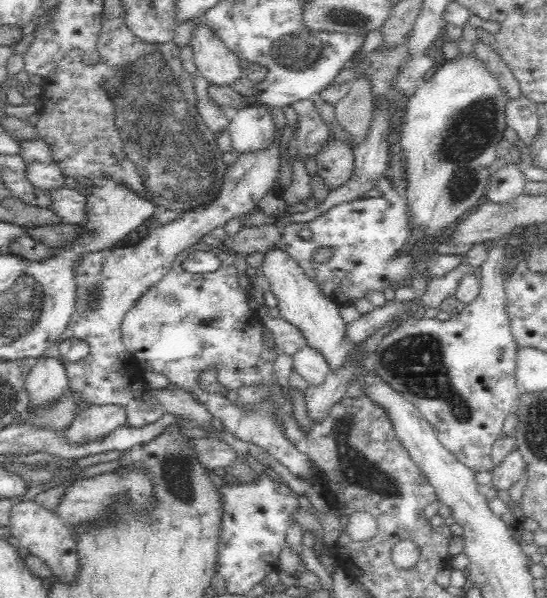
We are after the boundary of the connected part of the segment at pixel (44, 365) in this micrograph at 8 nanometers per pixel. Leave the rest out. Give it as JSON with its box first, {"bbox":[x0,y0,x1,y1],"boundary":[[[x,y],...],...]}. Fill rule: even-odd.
{"bbox":[26,355,68,405],"boundary":[[[40,355],[26,378],[29,405],[54,403],[54,399],[58,399],[68,385],[68,376],[62,361],[49,355]]]}

